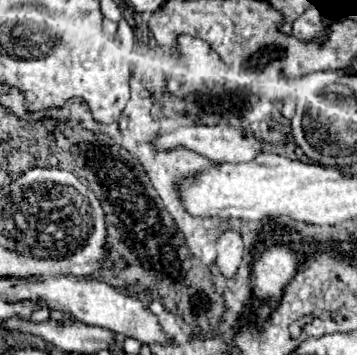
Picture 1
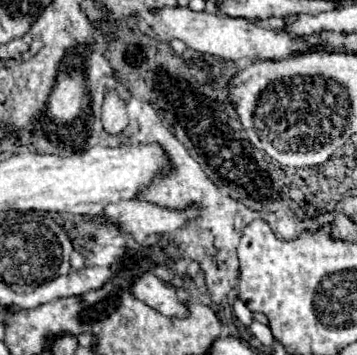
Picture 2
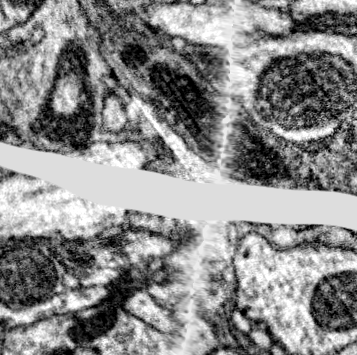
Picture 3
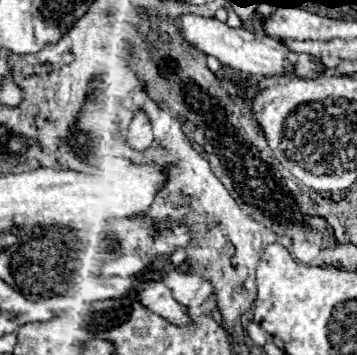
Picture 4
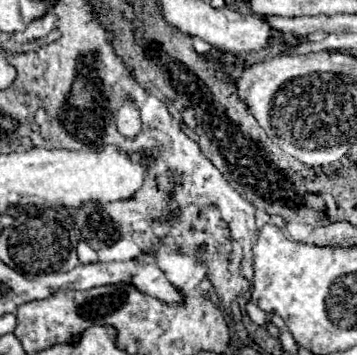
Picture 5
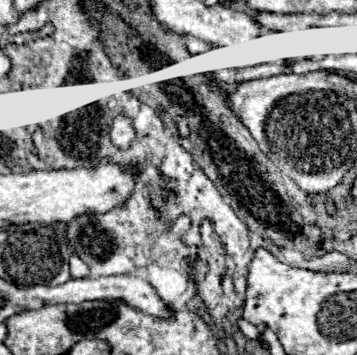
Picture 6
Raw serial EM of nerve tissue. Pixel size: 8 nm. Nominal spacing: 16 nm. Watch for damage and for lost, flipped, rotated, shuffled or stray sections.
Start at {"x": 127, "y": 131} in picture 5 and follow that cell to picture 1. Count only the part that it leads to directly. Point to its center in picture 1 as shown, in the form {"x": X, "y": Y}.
{"x": 227, "y": 257}

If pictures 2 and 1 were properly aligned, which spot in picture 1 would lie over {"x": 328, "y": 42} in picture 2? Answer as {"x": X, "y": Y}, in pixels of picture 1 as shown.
{"x": 7, "y": 287}

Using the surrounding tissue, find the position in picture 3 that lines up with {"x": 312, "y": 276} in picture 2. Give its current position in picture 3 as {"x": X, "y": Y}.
{"x": 311, "y": 280}

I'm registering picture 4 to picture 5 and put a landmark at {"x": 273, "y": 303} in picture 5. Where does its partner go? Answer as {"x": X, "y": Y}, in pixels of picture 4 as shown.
{"x": 276, "y": 326}

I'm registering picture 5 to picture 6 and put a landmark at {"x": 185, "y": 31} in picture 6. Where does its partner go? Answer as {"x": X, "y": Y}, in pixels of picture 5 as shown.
{"x": 192, "y": 32}

